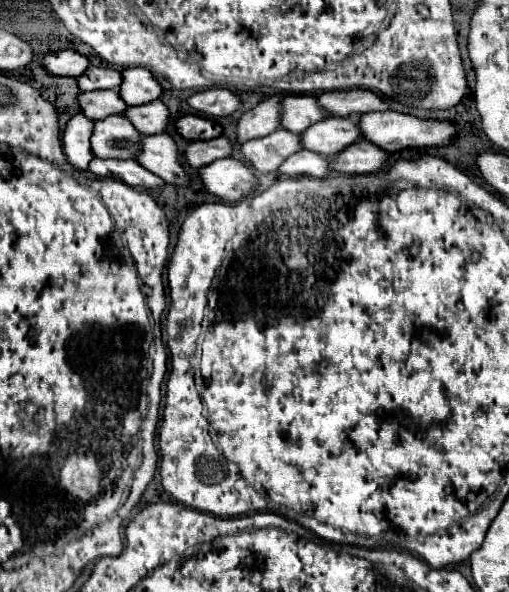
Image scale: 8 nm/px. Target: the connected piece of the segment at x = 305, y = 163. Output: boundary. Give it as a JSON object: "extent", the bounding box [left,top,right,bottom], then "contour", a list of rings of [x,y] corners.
{"extent":[279,149,331,177],"contour":[[[301,149],[287,161],[283,161],[283,165],[279,165],[279,173],[287,177],[301,177],[301,175],[327,177],[331,173],[329,163],[331,163],[329,157],[323,157],[321,153],[311,153],[309,149]]]}

